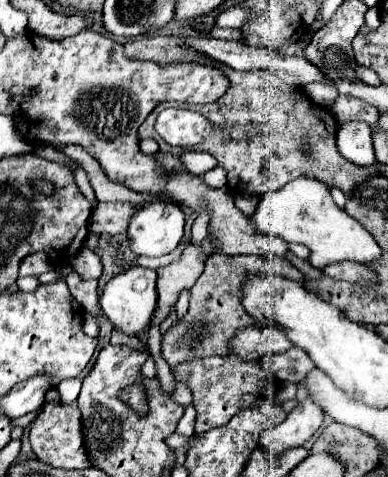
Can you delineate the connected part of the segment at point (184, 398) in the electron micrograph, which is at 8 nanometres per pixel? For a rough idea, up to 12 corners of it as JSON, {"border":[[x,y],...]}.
{"border":[[175,375],[175,389],[171,397],[181,407],[191,405],[193,397],[185,383]]}

